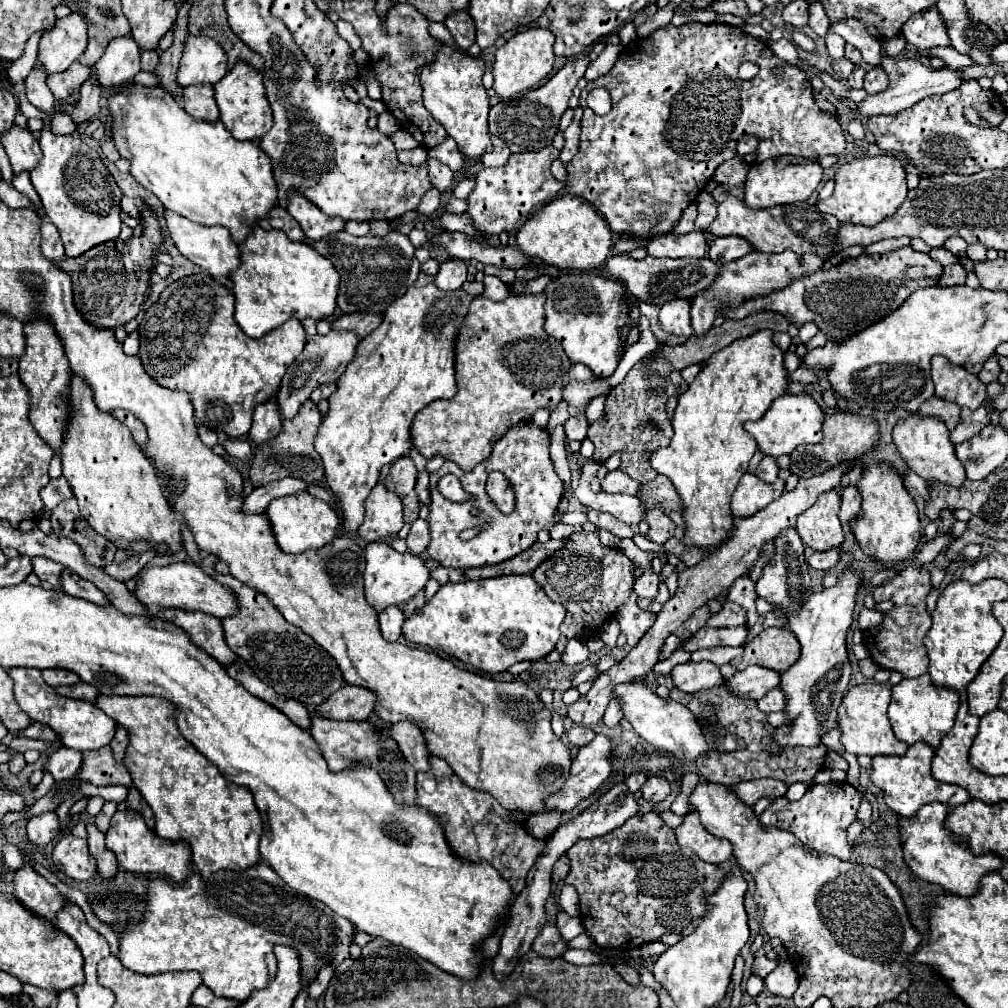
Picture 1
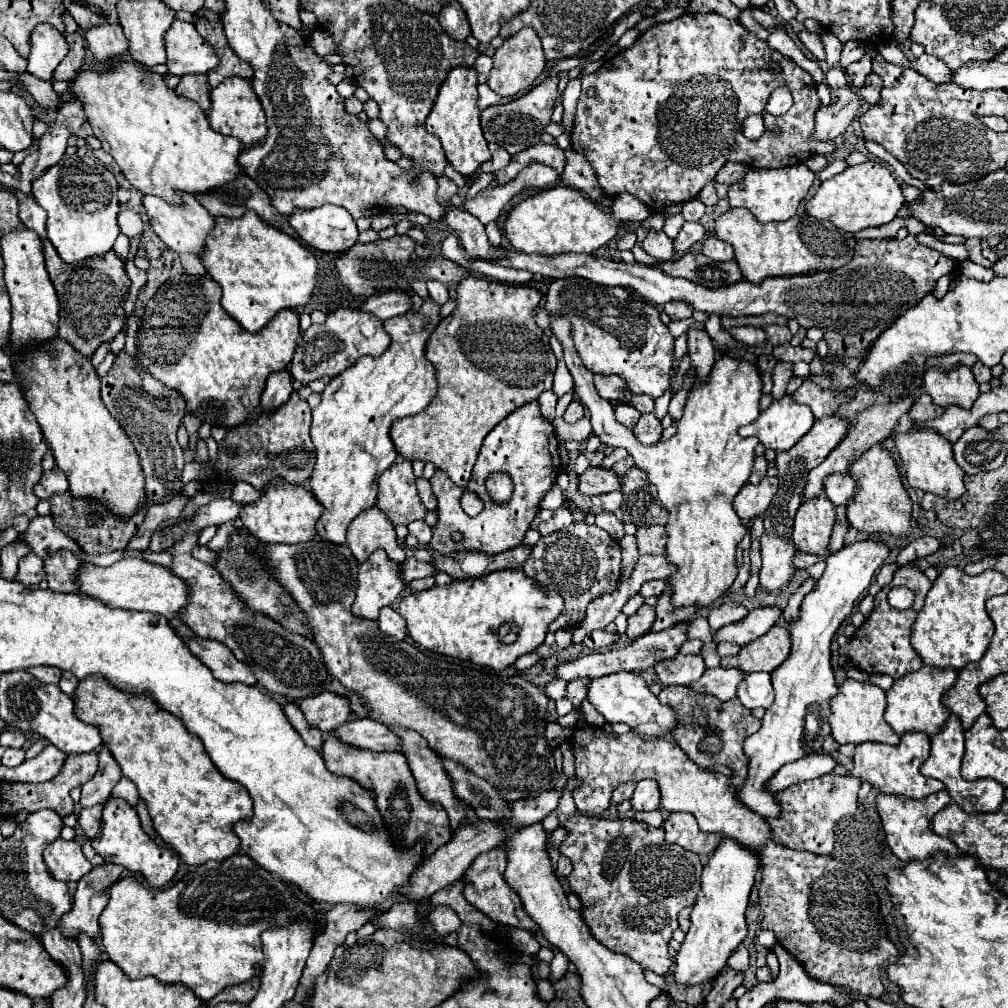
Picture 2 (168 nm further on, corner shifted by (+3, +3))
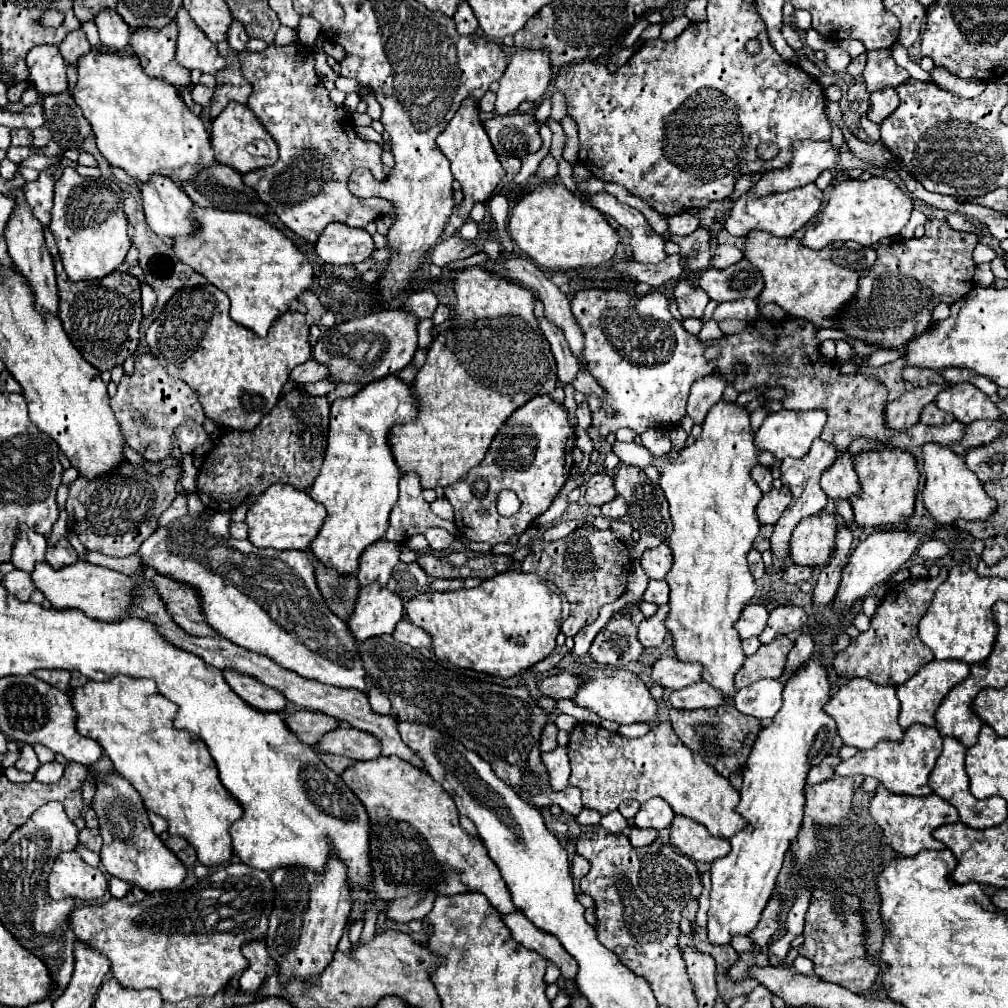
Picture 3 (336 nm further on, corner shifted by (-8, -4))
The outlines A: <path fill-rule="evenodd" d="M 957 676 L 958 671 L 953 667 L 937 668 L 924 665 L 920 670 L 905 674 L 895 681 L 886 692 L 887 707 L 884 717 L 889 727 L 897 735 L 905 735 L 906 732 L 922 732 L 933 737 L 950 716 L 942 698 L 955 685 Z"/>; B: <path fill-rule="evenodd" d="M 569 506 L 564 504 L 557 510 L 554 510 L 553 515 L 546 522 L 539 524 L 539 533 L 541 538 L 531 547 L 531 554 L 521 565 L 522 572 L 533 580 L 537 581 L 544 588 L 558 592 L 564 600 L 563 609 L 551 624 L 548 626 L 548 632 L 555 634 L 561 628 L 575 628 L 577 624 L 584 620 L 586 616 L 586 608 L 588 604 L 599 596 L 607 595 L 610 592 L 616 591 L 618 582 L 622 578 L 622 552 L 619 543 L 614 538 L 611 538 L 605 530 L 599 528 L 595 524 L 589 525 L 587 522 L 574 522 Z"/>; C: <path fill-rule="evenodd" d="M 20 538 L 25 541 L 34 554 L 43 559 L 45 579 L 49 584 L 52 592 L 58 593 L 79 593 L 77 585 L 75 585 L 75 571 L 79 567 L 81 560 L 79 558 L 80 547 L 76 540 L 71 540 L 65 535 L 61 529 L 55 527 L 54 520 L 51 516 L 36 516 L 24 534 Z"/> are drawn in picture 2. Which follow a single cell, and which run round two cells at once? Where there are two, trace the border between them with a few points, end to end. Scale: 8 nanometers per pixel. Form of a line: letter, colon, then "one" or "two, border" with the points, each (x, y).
A: one
B: two, border (574, 522), (557, 529), (541, 536)
C: two, border (78, 556), (70, 550), (57, 550), (43, 559)

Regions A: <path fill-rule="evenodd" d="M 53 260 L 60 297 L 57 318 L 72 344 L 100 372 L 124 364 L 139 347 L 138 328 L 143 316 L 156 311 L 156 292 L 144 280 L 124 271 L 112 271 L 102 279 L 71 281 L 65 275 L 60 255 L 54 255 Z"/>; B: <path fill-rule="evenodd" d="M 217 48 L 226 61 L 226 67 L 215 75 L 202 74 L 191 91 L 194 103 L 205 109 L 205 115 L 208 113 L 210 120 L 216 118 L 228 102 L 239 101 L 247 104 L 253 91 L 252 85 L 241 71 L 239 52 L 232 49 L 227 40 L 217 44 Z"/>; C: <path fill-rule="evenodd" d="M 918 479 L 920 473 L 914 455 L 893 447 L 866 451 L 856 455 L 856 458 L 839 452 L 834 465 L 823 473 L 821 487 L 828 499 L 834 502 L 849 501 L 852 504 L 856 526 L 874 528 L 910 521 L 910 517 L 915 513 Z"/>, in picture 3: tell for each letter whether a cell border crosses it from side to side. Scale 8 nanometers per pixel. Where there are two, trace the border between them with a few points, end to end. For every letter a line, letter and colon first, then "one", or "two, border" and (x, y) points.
A: two, border (141, 279), (139, 290), (143, 315)
B: two, border (215, 75), (213, 95), (205, 110)
C: two, border (853, 458), (853, 469), (857, 475), (861, 490), (850, 501)

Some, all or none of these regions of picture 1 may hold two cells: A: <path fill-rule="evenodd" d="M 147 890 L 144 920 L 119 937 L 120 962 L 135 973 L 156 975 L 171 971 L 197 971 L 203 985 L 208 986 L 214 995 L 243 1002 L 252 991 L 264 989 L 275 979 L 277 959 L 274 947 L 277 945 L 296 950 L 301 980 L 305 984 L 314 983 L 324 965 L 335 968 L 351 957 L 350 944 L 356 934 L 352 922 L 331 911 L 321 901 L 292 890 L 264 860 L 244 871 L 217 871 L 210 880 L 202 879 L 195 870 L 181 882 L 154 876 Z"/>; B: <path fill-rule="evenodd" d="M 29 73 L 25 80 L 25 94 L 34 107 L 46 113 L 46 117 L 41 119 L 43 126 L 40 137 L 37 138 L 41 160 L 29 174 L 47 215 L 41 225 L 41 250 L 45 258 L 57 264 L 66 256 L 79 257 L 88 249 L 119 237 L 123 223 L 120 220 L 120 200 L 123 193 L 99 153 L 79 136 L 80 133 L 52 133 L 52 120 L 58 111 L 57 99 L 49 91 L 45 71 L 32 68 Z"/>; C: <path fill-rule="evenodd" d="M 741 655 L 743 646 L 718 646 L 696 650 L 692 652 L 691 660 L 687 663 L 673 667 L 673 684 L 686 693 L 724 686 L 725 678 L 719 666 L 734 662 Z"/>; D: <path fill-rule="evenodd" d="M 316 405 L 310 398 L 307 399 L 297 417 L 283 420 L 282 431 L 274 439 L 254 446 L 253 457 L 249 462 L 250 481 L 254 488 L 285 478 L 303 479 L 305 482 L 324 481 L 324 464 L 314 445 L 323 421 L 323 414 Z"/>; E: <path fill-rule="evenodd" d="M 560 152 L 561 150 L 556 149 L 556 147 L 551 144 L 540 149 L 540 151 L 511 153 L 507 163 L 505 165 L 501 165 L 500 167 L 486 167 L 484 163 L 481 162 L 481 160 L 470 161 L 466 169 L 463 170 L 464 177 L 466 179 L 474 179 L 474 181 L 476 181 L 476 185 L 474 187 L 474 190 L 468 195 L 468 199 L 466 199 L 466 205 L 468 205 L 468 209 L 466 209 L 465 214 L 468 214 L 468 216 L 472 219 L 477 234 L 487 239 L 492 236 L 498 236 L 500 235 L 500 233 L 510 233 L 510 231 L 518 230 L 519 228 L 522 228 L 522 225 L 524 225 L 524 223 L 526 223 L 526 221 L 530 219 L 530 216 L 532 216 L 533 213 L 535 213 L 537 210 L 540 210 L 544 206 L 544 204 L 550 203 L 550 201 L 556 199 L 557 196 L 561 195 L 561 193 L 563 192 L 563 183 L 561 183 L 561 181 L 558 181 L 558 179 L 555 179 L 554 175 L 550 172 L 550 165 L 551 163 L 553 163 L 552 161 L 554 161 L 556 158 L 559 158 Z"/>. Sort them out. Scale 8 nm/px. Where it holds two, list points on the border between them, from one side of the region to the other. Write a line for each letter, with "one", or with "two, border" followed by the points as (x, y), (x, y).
A: one
B: two, border (46, 218), (59, 233), (63, 249), (67, 255)
C: two, border (690, 660), (699, 661), (707, 659), (719, 665)
D: one
E: one

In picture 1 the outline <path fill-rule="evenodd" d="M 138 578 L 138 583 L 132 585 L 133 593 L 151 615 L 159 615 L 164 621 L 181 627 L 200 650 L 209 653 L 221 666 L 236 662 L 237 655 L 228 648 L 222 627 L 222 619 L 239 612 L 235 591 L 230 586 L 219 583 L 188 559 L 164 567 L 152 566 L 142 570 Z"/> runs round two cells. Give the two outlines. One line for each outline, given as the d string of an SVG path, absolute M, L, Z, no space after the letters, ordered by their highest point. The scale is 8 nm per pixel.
M178 561L164 567L152 566L142 570L138 575L138 583L132 585L133 593L144 603L151 615L161 616L162 609L179 608L185 610L203 611L222 620L239 612L239 603L235 591L213 579L200 565L193 561Z
M179 608L162 609L160 617L186 631L193 643L200 647L200 650L209 653L221 666L231 666L232 662L236 662L237 655L228 648L222 620L218 617L203 611Z

